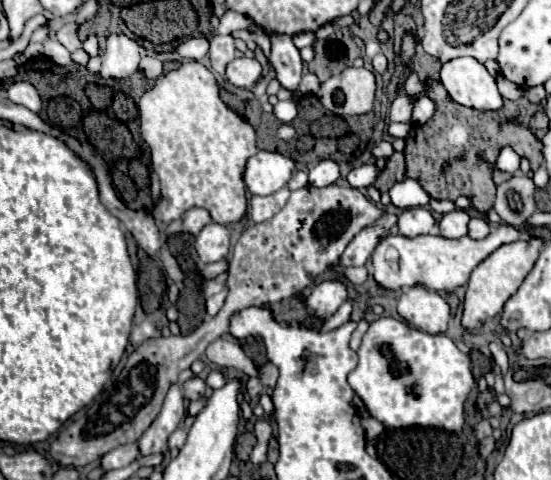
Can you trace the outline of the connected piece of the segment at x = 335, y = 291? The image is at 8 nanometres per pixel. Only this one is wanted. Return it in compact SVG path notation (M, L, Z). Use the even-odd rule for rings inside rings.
M333 278L319 282L307 296L307 306L315 310L319 318L329 318L347 300L347 286Z

